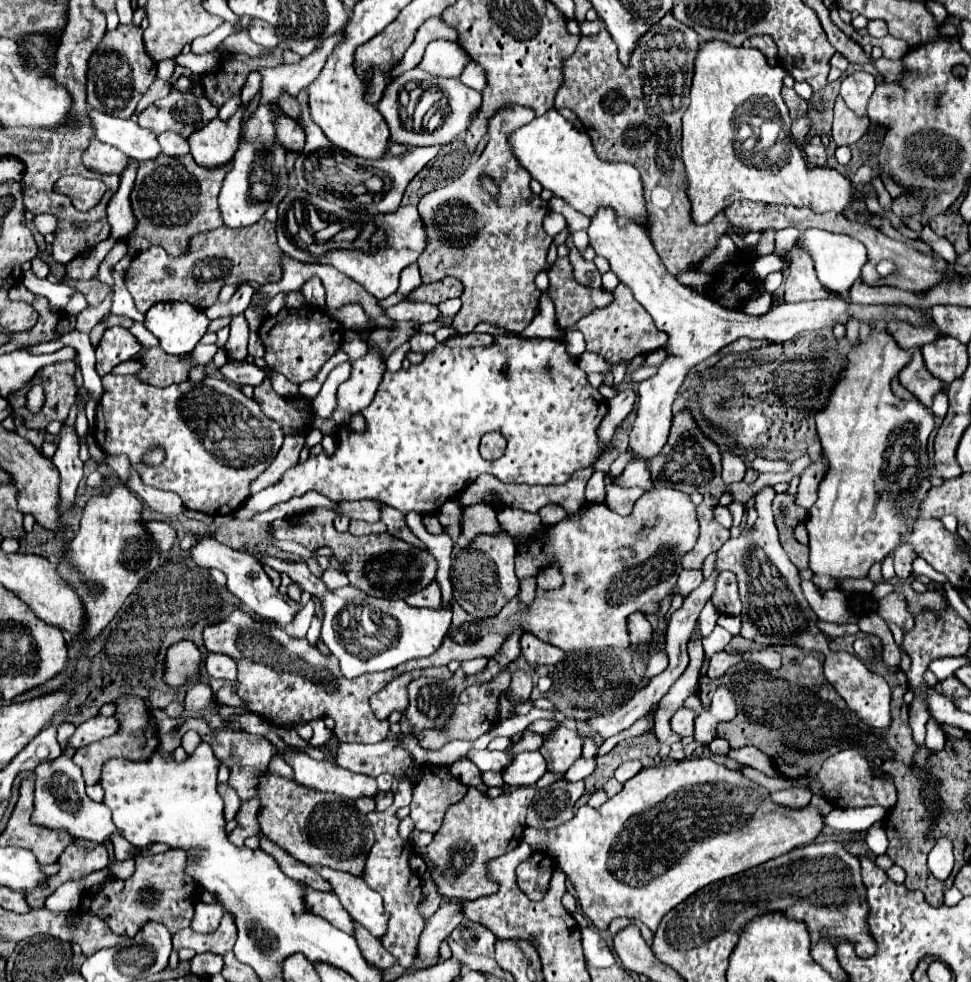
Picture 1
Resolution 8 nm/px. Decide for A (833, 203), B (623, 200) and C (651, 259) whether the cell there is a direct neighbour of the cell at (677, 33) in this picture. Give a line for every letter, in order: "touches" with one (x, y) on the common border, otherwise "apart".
A: touches (681, 138)
B: touches (624, 162)
C: touches (658, 253)

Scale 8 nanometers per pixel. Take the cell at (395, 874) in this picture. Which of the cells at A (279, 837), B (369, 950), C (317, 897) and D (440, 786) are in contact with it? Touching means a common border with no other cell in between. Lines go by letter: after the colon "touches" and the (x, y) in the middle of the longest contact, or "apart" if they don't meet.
A: touches (372, 843)
B: touches (387, 950)
C: apart
D: touches (411, 793)

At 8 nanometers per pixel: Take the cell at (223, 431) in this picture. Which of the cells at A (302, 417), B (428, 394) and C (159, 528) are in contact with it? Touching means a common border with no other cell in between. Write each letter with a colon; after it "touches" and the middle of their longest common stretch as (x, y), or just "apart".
A: touches (268, 417)
B: touches (241, 504)
C: apart

